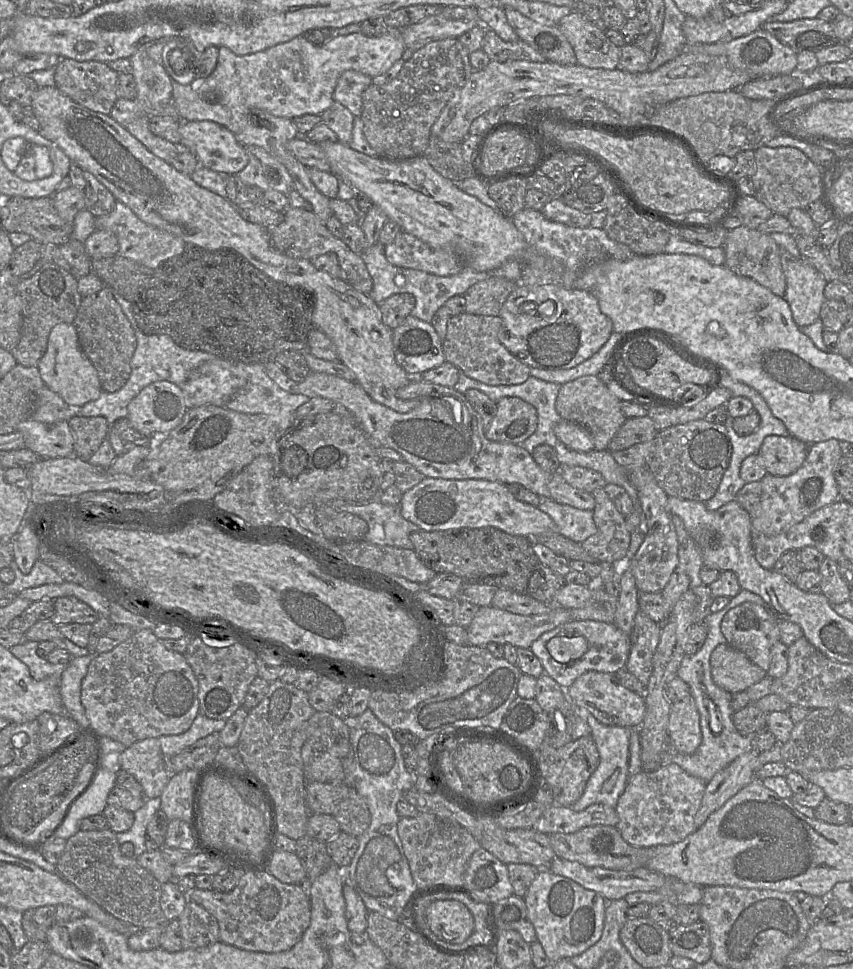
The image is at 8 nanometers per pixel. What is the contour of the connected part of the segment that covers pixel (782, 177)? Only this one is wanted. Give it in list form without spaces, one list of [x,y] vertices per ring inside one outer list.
[[[759,147],[754,151],[754,173],[751,176],[754,197],[773,214],[787,217],[794,208],[804,209],[820,197],[820,168],[794,147]]]

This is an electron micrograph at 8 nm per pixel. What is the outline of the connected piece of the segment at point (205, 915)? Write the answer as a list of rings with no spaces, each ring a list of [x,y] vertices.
[[[188,901],[178,917],[182,949],[198,949],[219,941],[217,920],[199,904]]]

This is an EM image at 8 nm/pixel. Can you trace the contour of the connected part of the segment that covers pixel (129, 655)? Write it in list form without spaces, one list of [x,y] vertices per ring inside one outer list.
[[[142,629],[111,651],[95,655],[82,680],[81,703],[89,722],[85,725],[97,740],[105,736],[127,748],[146,738],[186,732],[199,713],[198,681],[183,654],[168,650],[152,630]]]

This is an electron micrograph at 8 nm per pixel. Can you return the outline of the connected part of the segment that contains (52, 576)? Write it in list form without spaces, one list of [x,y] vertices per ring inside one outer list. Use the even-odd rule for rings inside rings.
[[[38,559],[28,574],[23,574],[16,562],[13,560],[9,567],[15,574],[12,583],[5,585],[8,593],[17,595],[21,591],[33,587],[42,586],[44,584],[61,584],[64,579],[50,566]]]

